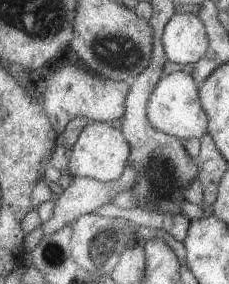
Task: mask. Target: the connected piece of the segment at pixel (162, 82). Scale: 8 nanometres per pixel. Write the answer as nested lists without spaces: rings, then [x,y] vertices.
[[[183,70],[162,75],[147,98],[145,111],[147,120],[157,130],[174,136],[182,142],[188,138],[200,139],[207,133],[208,116],[201,108],[195,84],[194,78]]]

